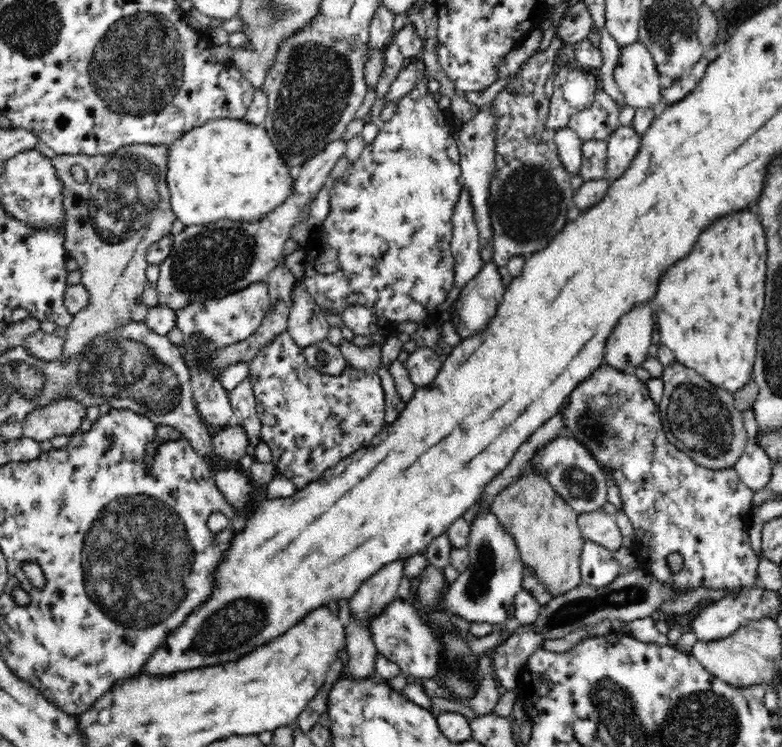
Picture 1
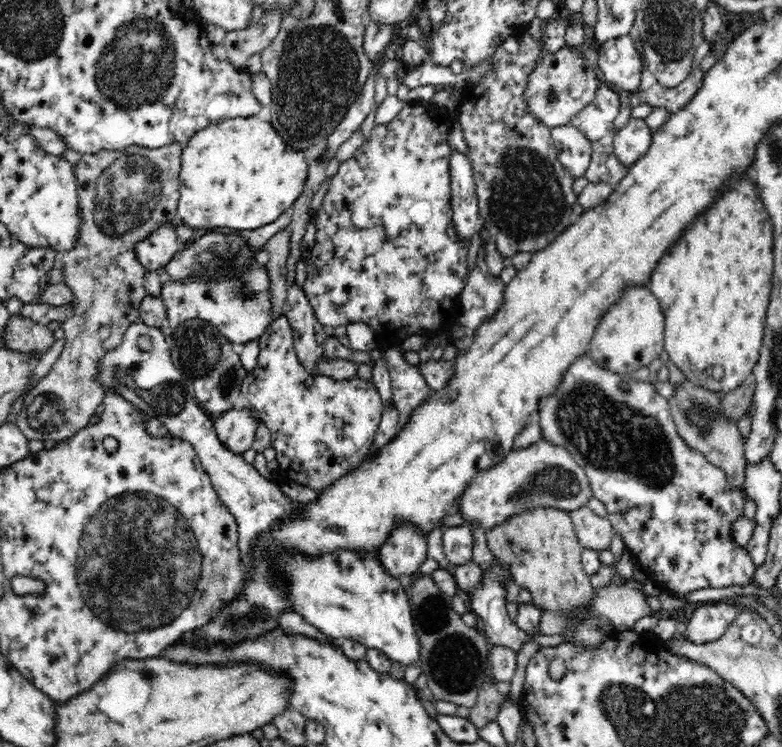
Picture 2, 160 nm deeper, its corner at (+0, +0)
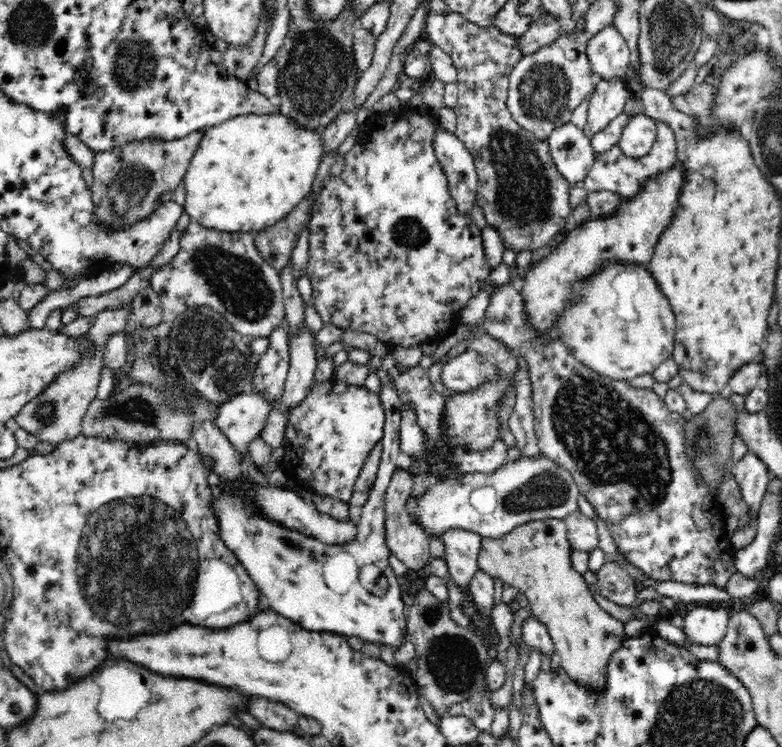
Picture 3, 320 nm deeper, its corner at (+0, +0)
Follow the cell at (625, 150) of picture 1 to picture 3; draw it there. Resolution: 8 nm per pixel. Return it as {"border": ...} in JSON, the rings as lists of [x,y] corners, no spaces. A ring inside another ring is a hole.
{"border":[[[637,115],[629,118],[617,146],[627,158],[642,158],[651,152],[656,136],[655,120],[645,115]]]}

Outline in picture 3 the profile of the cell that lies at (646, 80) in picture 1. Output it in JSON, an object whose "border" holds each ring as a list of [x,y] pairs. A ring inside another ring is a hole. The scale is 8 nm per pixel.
{"border":[[[614,25],[589,37],[586,54],[596,79],[625,80],[631,74],[629,46]]]}

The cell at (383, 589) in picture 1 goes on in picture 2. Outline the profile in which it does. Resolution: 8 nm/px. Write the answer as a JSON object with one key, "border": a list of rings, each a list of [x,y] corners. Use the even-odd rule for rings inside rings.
{"border":[[[402,526],[396,528],[392,532],[392,536],[386,544],[382,544],[380,548],[379,562],[384,572],[388,573],[392,579],[399,580],[400,576],[412,576],[417,573],[422,561],[428,557],[428,536],[423,536],[419,532],[415,532],[411,526]]]}

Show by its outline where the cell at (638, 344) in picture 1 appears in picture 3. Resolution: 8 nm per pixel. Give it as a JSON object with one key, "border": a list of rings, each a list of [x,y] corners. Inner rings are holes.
{"border":[[[618,264],[602,266],[596,276],[578,284],[578,297],[578,305],[568,308],[562,314],[562,320],[556,324],[556,329],[560,331],[561,342],[568,345],[568,349],[578,360],[594,371],[614,380],[632,382],[634,377],[652,374],[663,360],[672,357],[675,316],[646,267],[635,264],[632,268],[620,268]]]}

